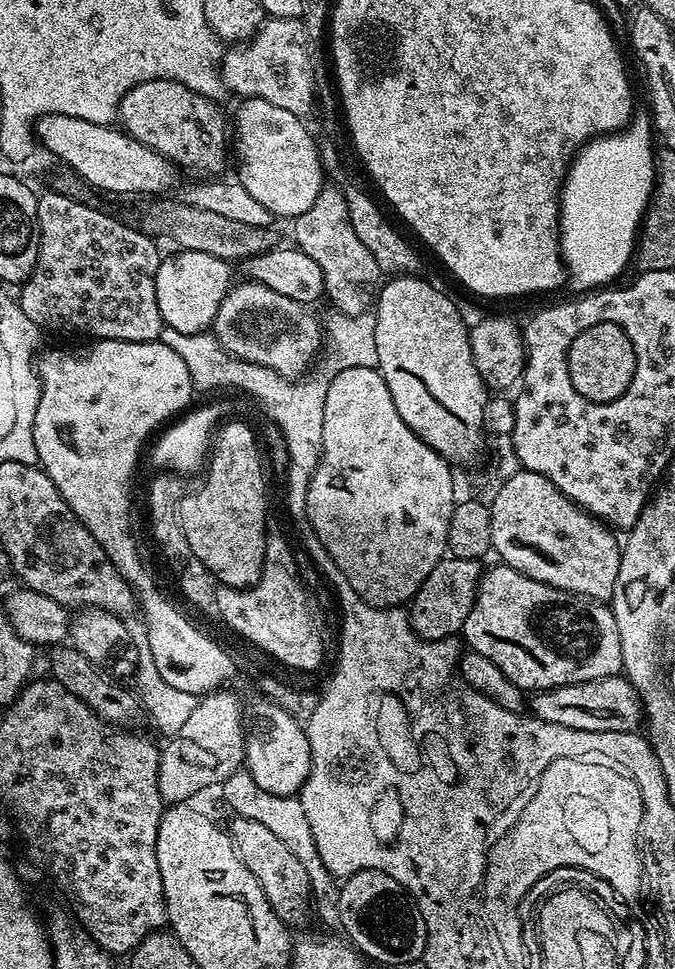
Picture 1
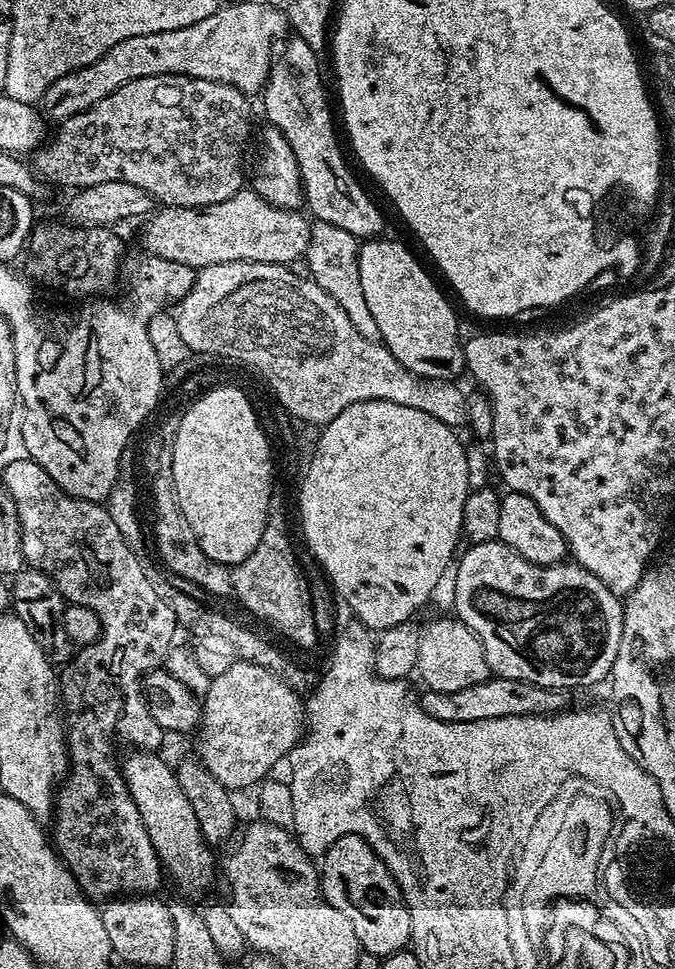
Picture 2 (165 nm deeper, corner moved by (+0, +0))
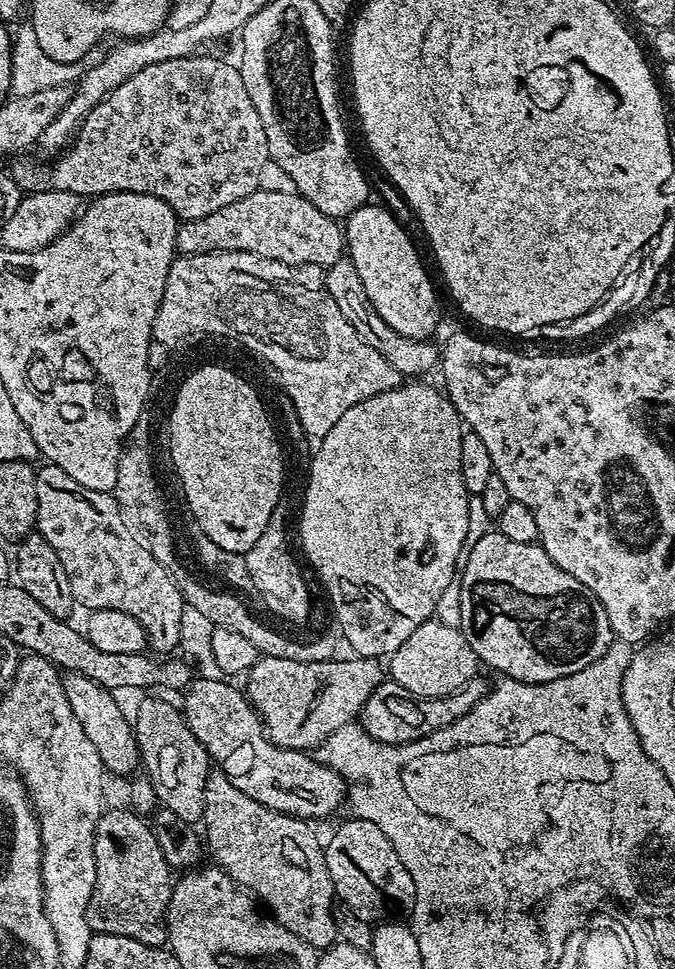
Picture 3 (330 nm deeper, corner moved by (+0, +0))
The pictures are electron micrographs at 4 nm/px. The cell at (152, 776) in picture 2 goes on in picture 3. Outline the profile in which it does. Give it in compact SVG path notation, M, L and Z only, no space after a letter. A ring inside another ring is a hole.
M64 672L62 683L66 692L66 702L70 702L70 710L74 710L74 718L82 725L82 731L90 742L94 742L94 750L98 750L98 758L102 758L105 773L128 778L140 764L140 751L136 745L136 733L131 719L124 717L120 704L113 693L98 682L86 678L86 674Z

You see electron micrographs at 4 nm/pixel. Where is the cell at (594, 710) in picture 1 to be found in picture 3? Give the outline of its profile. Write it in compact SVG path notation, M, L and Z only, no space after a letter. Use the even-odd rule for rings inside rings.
M477 674L470 682L466 682L454 694L446 694L438 698L420 699L411 696L402 686L398 686L391 678L376 687L374 694L366 698L366 706L359 714L358 723L366 735L383 744L409 744L415 740L426 738L462 718L478 702L482 702L484 695L490 691L490 684Z

